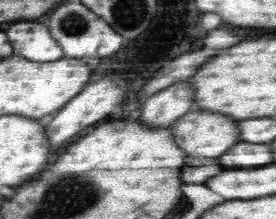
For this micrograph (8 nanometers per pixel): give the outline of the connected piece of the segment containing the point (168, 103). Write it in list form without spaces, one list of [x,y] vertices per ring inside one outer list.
[[[175,83],[163,93],[144,99],[141,121],[145,121],[145,125],[155,125],[155,129],[169,127],[169,123],[173,123],[193,107],[191,91],[193,89],[187,83]]]

